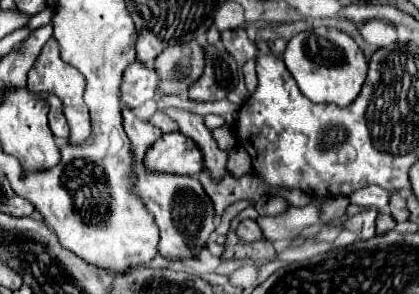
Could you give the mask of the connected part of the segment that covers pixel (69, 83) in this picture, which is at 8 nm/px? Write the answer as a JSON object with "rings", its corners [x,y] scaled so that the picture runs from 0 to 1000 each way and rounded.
{"rings":[[[122,129],[107,156],[103,156],[103,170],[98,170],[98,184],[93,184],[93,197],[88,197],[88,211],[79,218],[79,231],[69,238],[69,279],[64,279],[64,299],[74,306],[74,313],[122,313],[122,320],[131,320],[131,327],[141,327],[146,333],[146,347],[150,347],[150,374],[155,374],[155,395],[160,395],[160,422],[165,422],[165,442],[169,442],[169,456],[165,456],[165,490],[193,490],[193,476],[208,476],[208,463],[217,456],[217,401],[212,401],[212,367],[203,361],[203,347],[198,347],[198,313],[203,313],[203,272],[198,272],[198,252],[184,238],[184,231],[169,231],[165,218],[155,218],[150,204],[146,204],[146,190],[141,190],[141,150],[136,150],[136,136],[131,129]]]}

